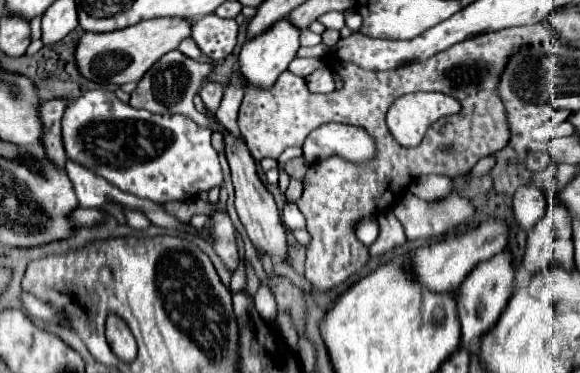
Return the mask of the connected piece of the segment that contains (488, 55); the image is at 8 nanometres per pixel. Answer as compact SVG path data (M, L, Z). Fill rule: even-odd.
M536 23L536 25L510 27L510 29L502 29L502 31L494 31L494 33L484 33L480 37L472 37L462 43L456 43L450 49L436 53L434 57L430 57L422 63L410 63L408 67L398 67L398 69L392 69L386 73L370 73L370 71L362 71L358 65L344 65L344 69L348 67L346 85L342 89L336 89L326 95L310 93L306 81L290 71L284 71L278 77L278 81L274 83L274 87L270 87L266 91L248 87L244 101L240 105L238 125L240 125L242 135L246 137L248 149L256 161L260 161L264 157L280 155L286 147L294 147L294 145L302 147L304 139L308 137L310 131L314 131L318 125L324 125L330 121L360 125L374 135L376 145L378 145L378 157L366 165L356 165L342 157L330 157L322 163L310 165L308 173L304 175L304 179L302 179L304 193L302 193L302 199L298 201L298 207L304 213L306 229L312 235L312 241L306 247L306 279L314 287L326 291L326 289L332 289L332 287L344 283L352 273L358 273L368 263L370 253L368 253L368 247L356 239L352 225L366 215L376 215L384 209L390 209L394 203L398 203L398 195L404 193L410 179L428 175L428 173L456 177L456 175L468 173L476 165L478 159L502 149L510 139L510 131L508 131L508 123L506 123L506 109L502 105L502 99L498 97L498 79L502 77L502 69L506 69L510 57L514 55L514 49L520 49L522 45L536 45L536 43L546 43L546 41L554 41L554 39L558 39L558 37L554 35L554 31L548 23ZM408 91L440 91L446 95L462 95L462 111L458 115L438 119L426 131L422 143L412 149L404 149L402 145L398 145L394 141L390 129L386 127L388 107Z

